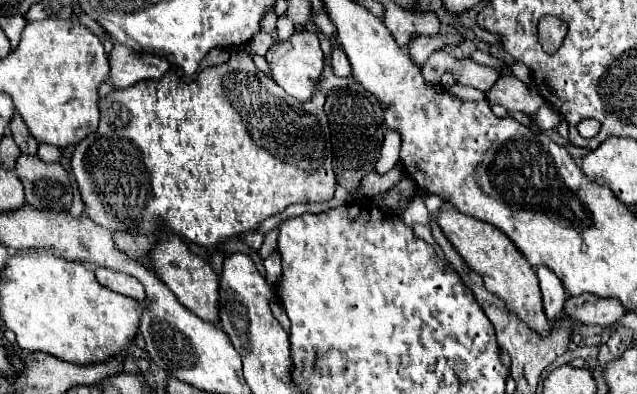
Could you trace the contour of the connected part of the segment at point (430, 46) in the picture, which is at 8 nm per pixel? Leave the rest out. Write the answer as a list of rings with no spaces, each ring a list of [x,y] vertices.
[[[452,32],[452,34],[434,34],[434,36],[420,36],[416,40],[410,42],[410,58],[422,66],[424,60],[436,52],[436,50],[442,50],[446,46],[458,46],[464,42],[464,36],[458,34],[458,32]]]

